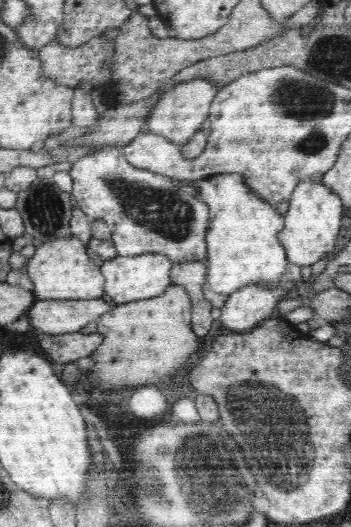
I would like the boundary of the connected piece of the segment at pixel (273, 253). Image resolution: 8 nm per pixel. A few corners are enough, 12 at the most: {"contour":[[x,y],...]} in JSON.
{"contour":[[243,174],[196,181],[206,283],[276,286],[284,215]]}

